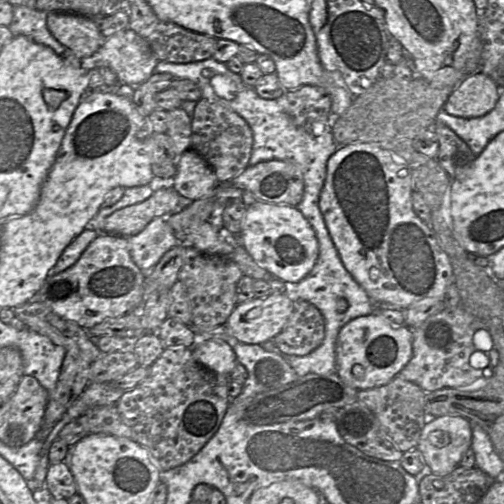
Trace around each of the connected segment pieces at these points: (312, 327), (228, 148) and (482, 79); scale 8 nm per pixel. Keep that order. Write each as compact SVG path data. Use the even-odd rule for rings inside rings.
M294 299L287 322L273 340L282 355L305 356L322 343L324 336L320 311L305 300Z
M204 98L196 102L191 117L191 149L210 165L218 184L229 183L249 166L252 146L252 130L241 116Z
M477 71L459 83L442 109L458 117L481 117L495 107L500 91L501 89L489 76Z

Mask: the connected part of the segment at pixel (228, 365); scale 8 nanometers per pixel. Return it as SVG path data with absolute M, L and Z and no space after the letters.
M198 340L192 353L197 363L218 374L229 376L237 363L231 344L223 340Z

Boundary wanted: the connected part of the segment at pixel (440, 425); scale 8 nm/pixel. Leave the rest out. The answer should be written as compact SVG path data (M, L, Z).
M445 415L427 421L417 450L423 462L438 475L451 473L472 446L472 423L463 416Z

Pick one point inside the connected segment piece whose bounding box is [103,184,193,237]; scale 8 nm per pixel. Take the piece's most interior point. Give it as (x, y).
(127, 221)

